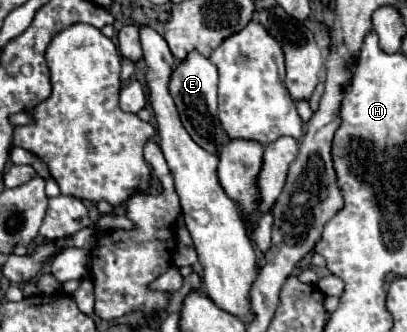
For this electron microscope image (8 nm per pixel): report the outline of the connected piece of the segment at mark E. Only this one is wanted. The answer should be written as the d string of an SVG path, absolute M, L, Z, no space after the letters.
M188 52L186 60L178 62L170 76L170 96L178 108L184 128L192 136L192 140L202 146L206 152L218 154L222 144L226 144L228 136L218 120L218 100L216 100L216 82L218 82L218 68L200 52Z

